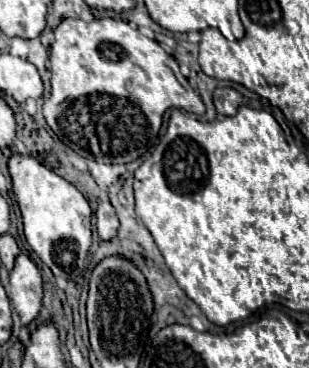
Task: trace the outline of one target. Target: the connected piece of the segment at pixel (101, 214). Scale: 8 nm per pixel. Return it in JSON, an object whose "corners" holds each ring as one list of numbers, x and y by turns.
{"corners":[[106,195,100,197,100,203,98,203,98,209,96,209,96,227,98,227,98,235,102,239,112,239,118,231,118,217,116,217,116,211,110,203,110,199]]}

